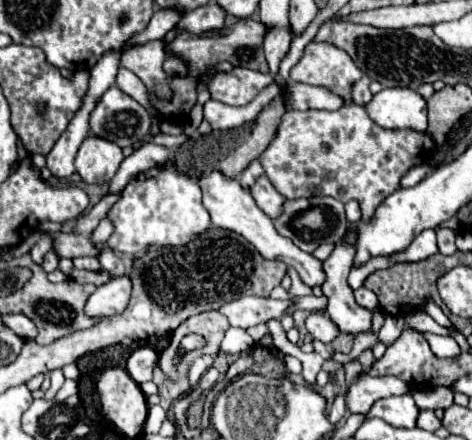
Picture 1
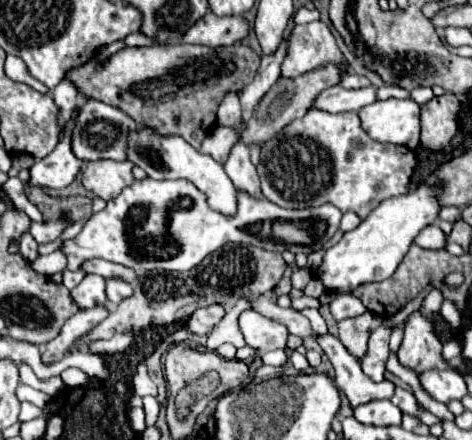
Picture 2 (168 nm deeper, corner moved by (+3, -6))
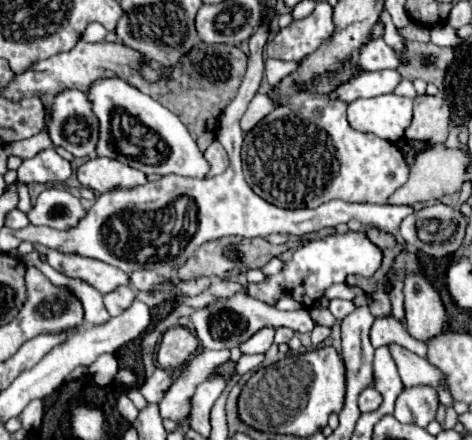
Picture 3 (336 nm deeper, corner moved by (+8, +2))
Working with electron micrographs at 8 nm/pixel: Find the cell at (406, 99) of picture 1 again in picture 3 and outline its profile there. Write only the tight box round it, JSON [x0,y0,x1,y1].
[348,94,412,142]

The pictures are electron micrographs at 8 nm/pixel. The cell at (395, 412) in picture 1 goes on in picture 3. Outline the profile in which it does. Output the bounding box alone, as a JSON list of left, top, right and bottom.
[358,388,382,412]

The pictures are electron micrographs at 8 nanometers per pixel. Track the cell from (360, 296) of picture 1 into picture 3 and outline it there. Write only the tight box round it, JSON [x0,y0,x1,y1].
[328,298,356,320]

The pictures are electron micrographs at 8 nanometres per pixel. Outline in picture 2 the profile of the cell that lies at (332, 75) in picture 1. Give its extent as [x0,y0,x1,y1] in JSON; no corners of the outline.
[281,20,349,78]

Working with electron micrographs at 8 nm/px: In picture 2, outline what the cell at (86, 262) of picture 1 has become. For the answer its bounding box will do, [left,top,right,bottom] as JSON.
[71,274,109,310]

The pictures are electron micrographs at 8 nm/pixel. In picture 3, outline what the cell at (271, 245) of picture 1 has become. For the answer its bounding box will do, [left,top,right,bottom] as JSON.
[88,78,208,178]

